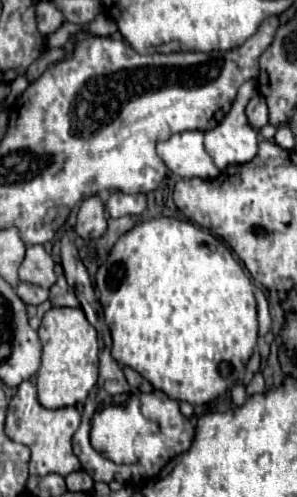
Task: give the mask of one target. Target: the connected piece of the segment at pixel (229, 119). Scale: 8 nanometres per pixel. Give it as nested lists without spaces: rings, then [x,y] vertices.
[[[255,81],[241,85],[231,111],[215,129],[205,133],[205,151],[221,171],[227,165],[247,163],[257,155],[257,131],[251,129],[245,117],[247,99],[255,93]]]

